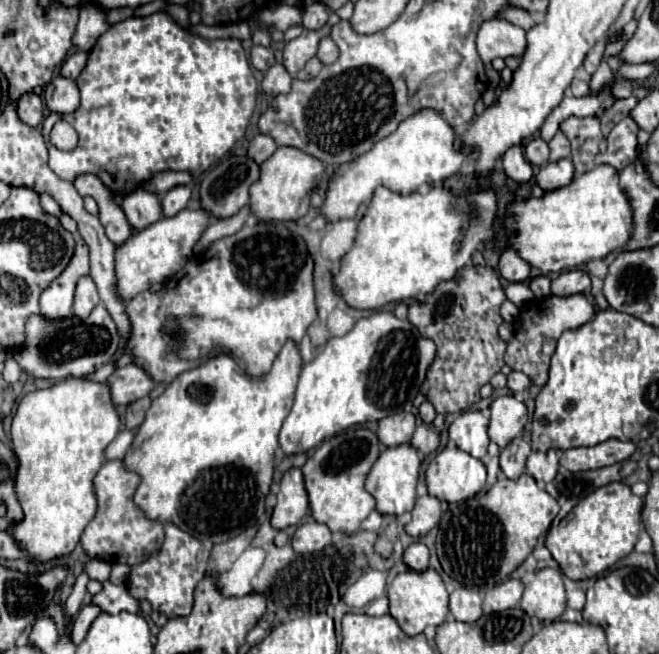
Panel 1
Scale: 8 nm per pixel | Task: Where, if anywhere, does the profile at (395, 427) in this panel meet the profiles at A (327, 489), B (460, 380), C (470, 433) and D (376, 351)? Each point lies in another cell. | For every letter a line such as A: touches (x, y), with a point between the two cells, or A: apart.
A: touches (378, 438)
B: apart
C: apart
D: touches (392, 414)

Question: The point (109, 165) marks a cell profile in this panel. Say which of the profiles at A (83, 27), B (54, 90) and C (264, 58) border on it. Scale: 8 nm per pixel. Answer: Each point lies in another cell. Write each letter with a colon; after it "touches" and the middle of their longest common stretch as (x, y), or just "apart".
A: touches (98, 38)
B: touches (76, 108)
C: touches (249, 61)

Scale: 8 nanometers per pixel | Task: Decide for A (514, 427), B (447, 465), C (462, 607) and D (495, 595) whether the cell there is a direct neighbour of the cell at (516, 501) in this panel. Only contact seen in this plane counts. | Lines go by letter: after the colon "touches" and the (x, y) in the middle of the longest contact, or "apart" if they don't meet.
A: apart
B: touches (470, 498)
C: touches (471, 588)
D: touches (495, 585)

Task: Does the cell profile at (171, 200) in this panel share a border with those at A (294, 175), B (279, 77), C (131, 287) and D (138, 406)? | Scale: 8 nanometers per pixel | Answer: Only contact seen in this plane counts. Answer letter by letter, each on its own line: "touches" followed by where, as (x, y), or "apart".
A: apart
B: apart
C: touches (177, 213)
D: apart

